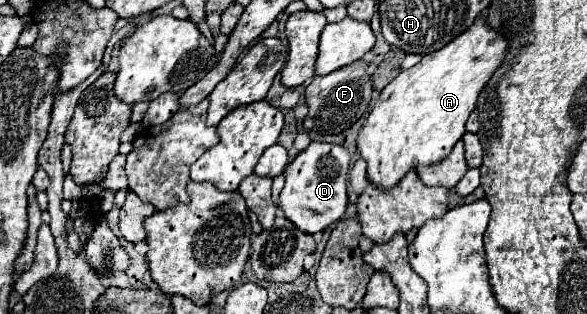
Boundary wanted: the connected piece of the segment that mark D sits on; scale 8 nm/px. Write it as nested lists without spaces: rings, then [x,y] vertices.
[[[312,142],[304,152],[300,152],[294,162],[284,170],[286,186],[280,192],[280,210],[284,216],[302,232],[316,234],[338,222],[348,206],[346,194],[346,174],[348,174],[350,154],[340,144]]]

